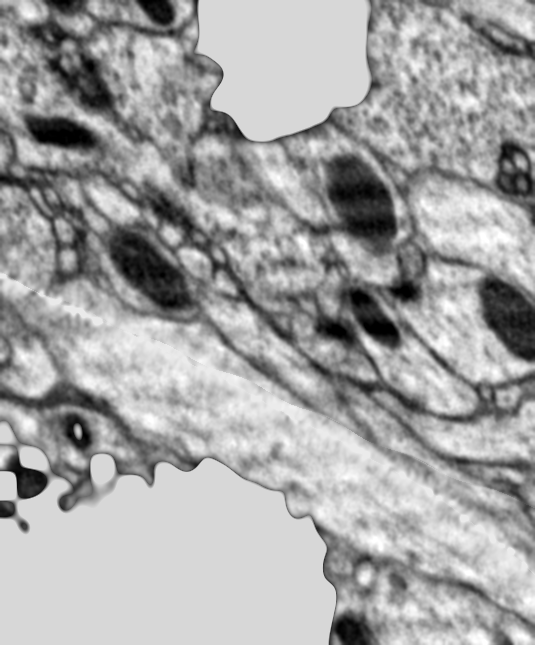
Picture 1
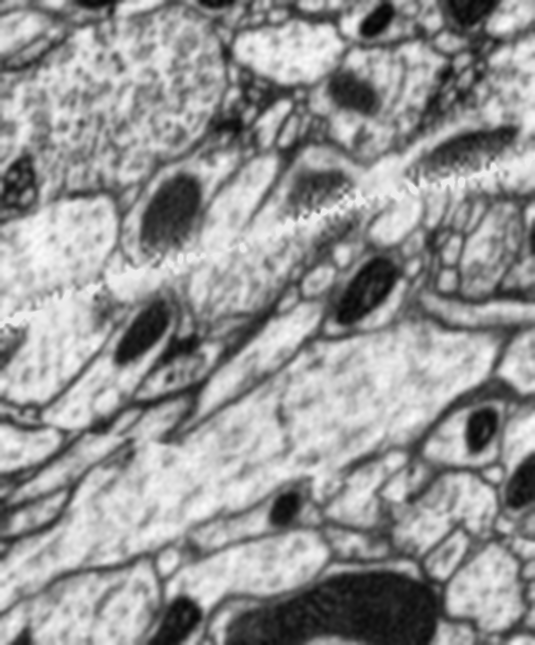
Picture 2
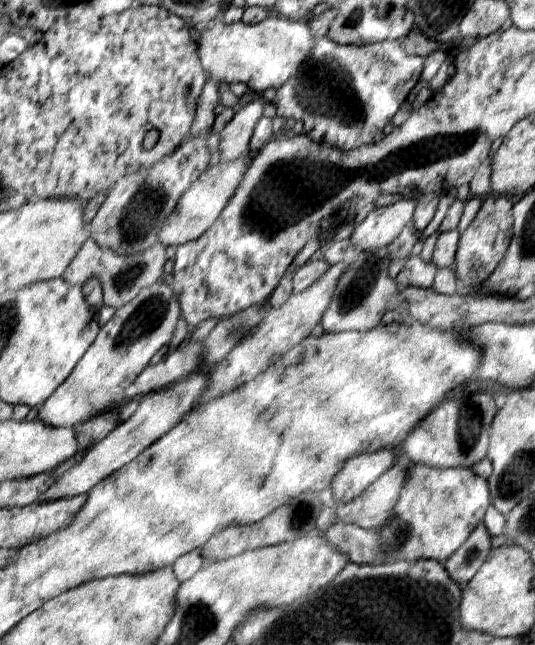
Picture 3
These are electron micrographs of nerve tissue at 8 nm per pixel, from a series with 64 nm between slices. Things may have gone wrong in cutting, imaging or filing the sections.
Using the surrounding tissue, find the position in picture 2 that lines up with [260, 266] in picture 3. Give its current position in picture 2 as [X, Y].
[265, 270]

